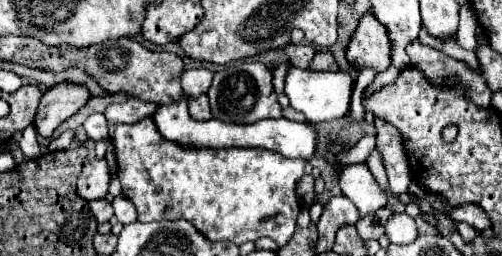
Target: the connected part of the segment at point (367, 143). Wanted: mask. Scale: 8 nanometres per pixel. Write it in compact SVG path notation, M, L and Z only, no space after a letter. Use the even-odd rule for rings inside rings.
M364 135L360 141L351 148L348 152L338 155L338 161L345 164L365 162L369 153L373 151L376 146L375 135Z

